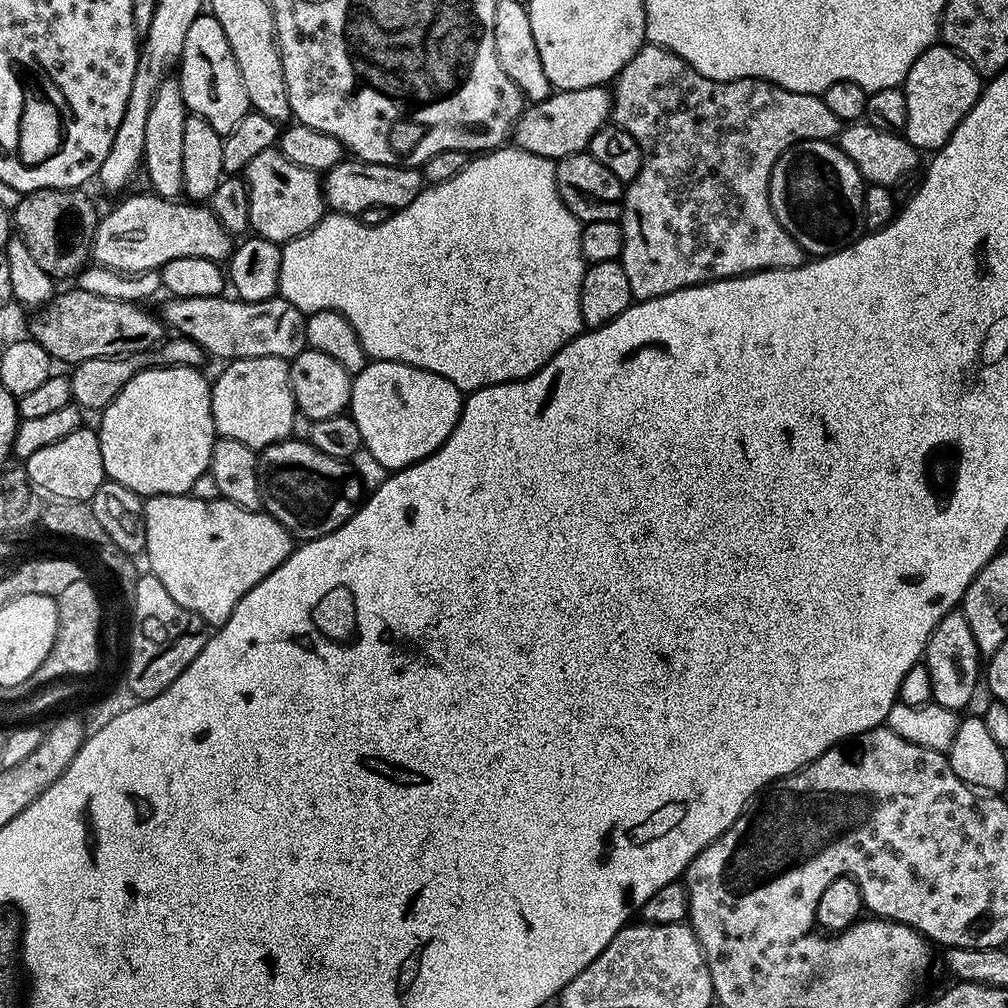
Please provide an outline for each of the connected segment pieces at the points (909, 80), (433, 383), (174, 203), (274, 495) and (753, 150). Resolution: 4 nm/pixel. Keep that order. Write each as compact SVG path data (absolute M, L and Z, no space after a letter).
M937 42L926 49L904 75L906 126L903 135L918 150L939 150L954 130L970 114L982 91L982 77L955 50Z
M372 360L361 373L354 376L352 382L352 398L350 415L358 422L358 430L364 439L363 447L370 450L378 458L378 462L389 470L409 468L419 460L425 460L444 445L446 438L460 421L460 409L464 406L464 396L446 378L434 374L430 370L415 368L409 364L399 364L389 360Z
M155 194L148 196L128 196L117 208L99 217L96 233L92 239L91 259L99 267L111 268L113 272L121 274L143 274L155 272L166 266L174 258L210 258L217 262L224 262L234 251L234 237L225 228L219 218L212 213L211 207L201 206L196 202L183 202L179 199L165 200Z
M289 438L259 449L256 473L263 511L300 542L334 534L355 514L362 500L362 485L349 461L322 454L307 440Z
M647 42L641 44L640 49L634 54L634 58L630 58L630 62L626 62L624 69L616 75L614 87L611 89L612 94L612 114L611 119L616 127L626 130L626 134L630 134L630 138L634 138L634 142L638 142L638 146L644 155L644 161L640 167L640 172L636 175L636 179L631 181L624 189L624 212L618 221L622 234L624 235L624 245L622 246L622 254L620 255L620 265L626 270L626 279L630 282L630 290L632 291L633 301L653 300L654 298L662 298L666 294L674 294L674 290L682 290L690 286L698 286L699 284L709 284L715 280L729 280L735 276L748 276L752 272L765 272L771 268L799 268L805 263L806 253L803 248L798 246L798 242L794 242L794 238L790 238L790 234L786 234L786 230L782 226L782 222L778 222L778 218L774 214L774 210L770 206L770 194L768 187L770 186L770 174L774 170L774 162L778 162L778 158L788 148L793 148L795 144L801 140L831 140L835 141L840 135L842 121L834 118L834 114L826 106L826 102L819 95L811 96L810 94L798 94L794 90L786 90L777 84L771 84L765 80L751 80L750 78L742 78L741 80L711 80L702 74L698 74L698 70L694 70L694 66L684 63L683 58L678 54L674 54L670 49L663 48L657 44L649 44Z

